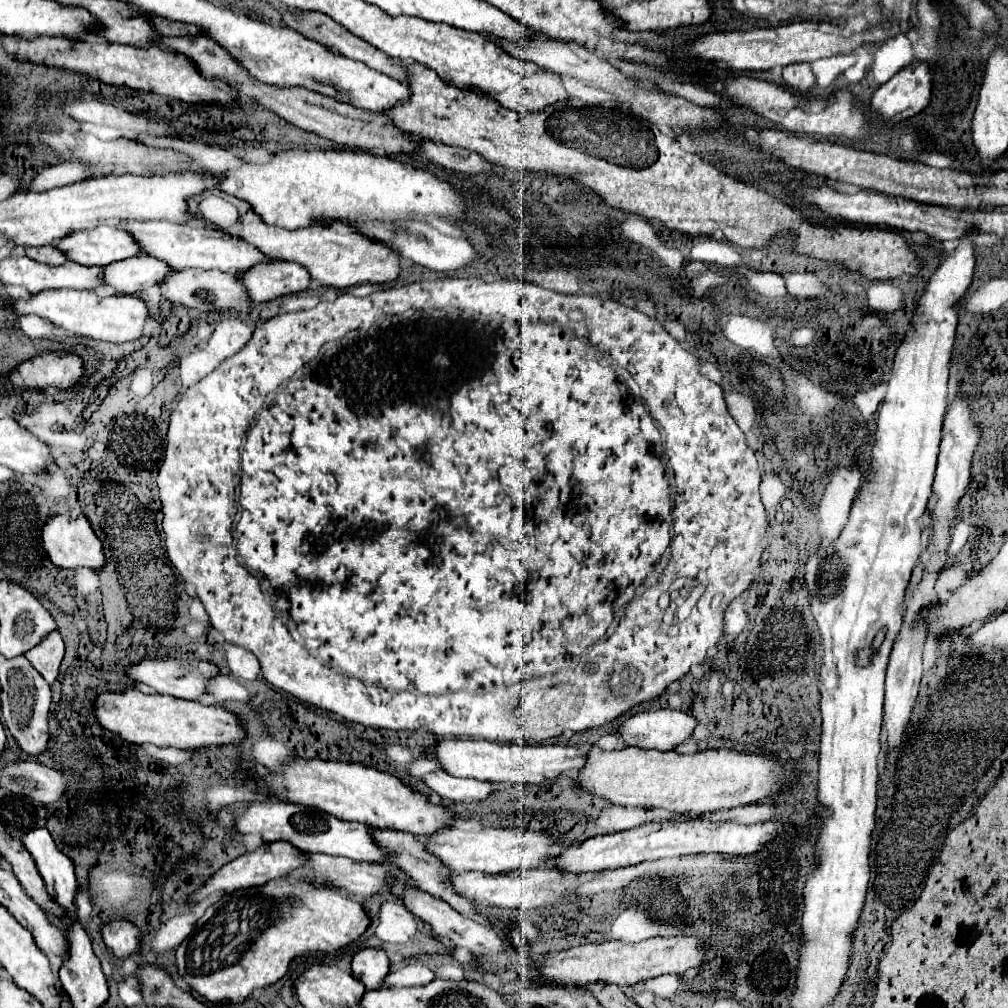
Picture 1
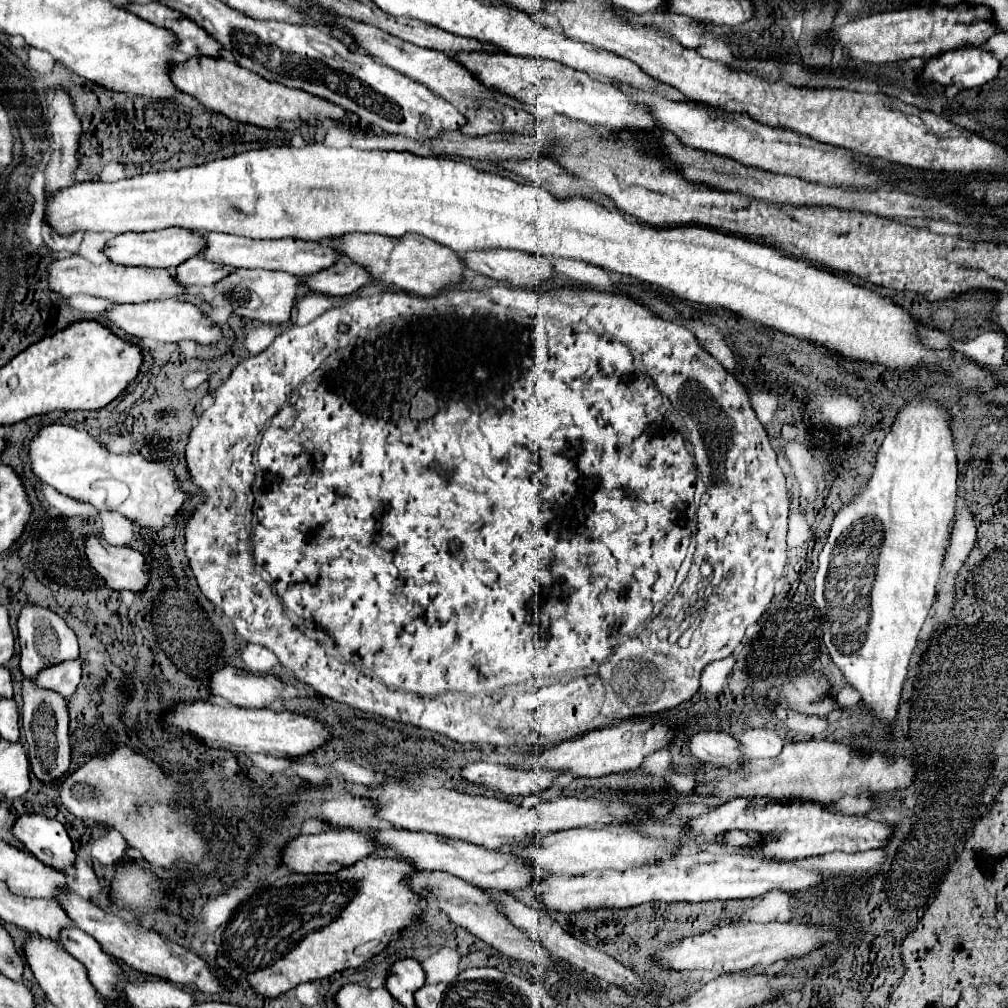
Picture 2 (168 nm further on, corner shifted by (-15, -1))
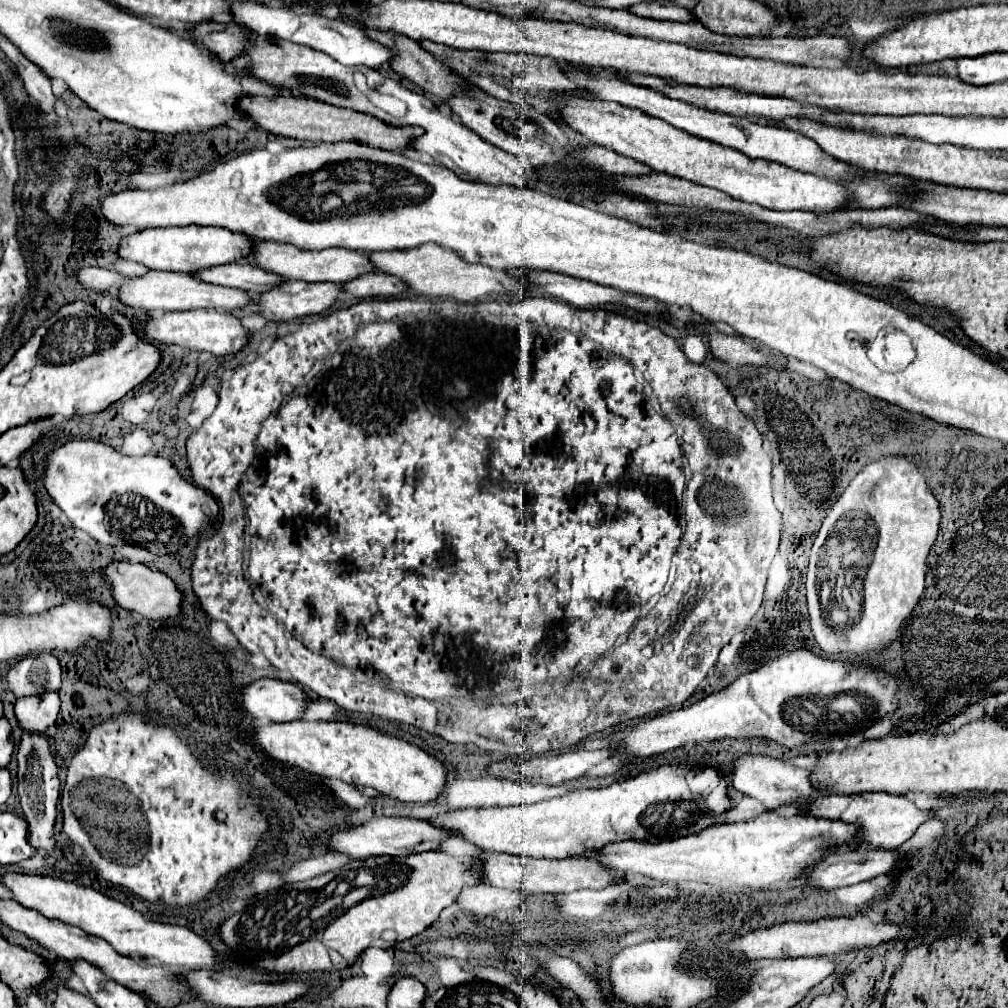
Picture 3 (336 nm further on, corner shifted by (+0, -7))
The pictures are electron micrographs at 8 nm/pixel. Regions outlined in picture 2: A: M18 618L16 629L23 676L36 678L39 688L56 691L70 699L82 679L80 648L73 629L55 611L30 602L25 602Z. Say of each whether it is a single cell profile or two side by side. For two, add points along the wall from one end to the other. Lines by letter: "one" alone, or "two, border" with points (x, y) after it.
A: two, border (79, 658), (65, 659), (60, 663), (50, 664), (44, 667), (36, 677)

